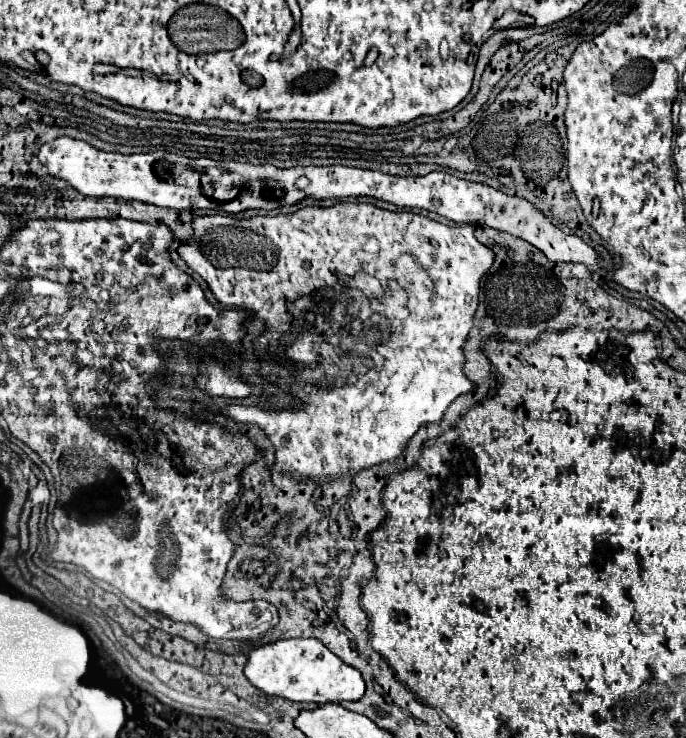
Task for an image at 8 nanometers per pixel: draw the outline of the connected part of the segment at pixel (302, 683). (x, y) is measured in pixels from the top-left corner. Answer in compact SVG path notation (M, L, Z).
M315 638L277 640L249 652L245 676L253 686L269 696L281 696L293 702L339 704L341 700L359 700L365 694L365 682L359 670L345 664Z

